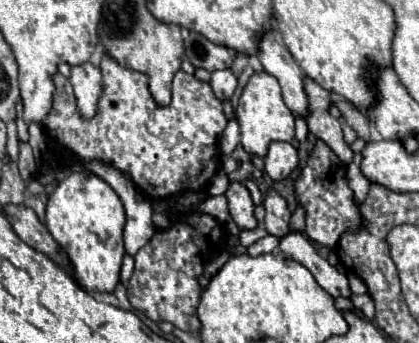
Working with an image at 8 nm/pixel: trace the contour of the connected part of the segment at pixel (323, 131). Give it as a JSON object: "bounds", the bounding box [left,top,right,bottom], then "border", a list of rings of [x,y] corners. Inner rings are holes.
{"bounds":[303,78,353,164],"border":[[[303,78],[305,82],[305,94],[309,100],[307,106],[307,126],[309,132],[313,132],[317,138],[329,144],[329,148],[339,156],[343,164],[349,164],[353,160],[353,150],[345,142],[343,132],[341,132],[341,122],[329,114],[331,106],[331,92],[321,88],[317,82],[311,78]]]}

